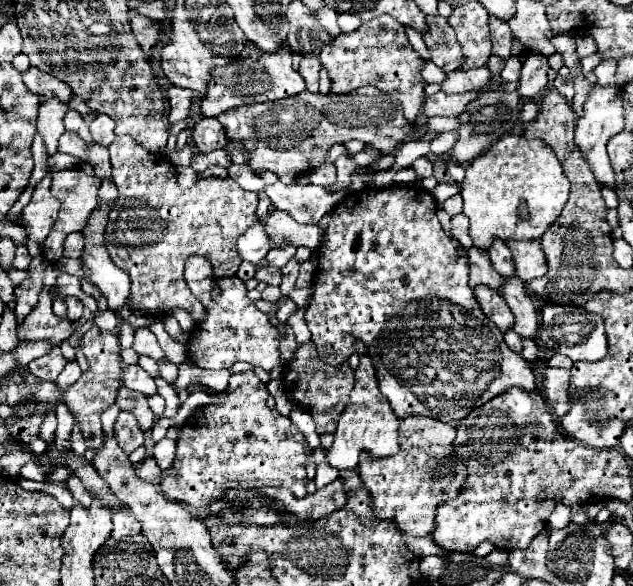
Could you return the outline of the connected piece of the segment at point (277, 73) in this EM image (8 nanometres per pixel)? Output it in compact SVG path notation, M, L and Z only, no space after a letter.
M247 43L245 53L229 61L225 69L217 69L217 73L221 73L221 77L213 77L209 93L199 101L199 107L205 117L219 117L223 111L233 109L237 105L285 99L307 89L303 77L291 67L291 51L287 47L279 49L277 53L261 53L257 47Z

